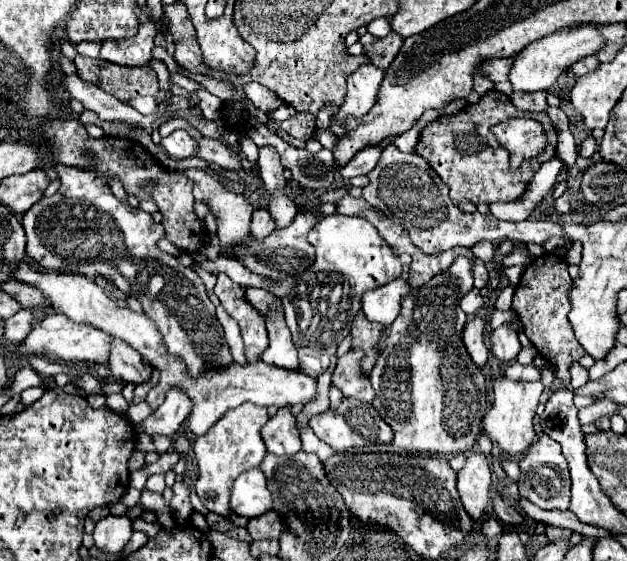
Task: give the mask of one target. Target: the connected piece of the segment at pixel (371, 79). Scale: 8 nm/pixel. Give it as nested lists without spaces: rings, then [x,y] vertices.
[[[362,64],[350,78],[348,78],[348,92],[344,104],[340,106],[338,114],[332,116],[334,122],[346,124],[348,116],[364,116],[372,110],[378,100],[378,90],[384,80],[384,70],[372,64]]]

